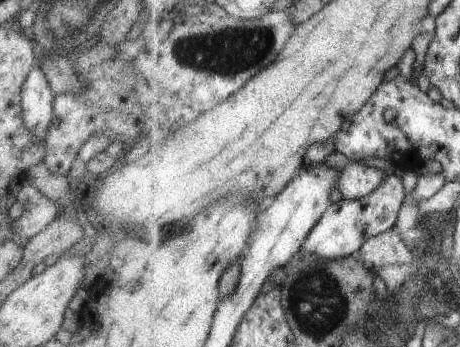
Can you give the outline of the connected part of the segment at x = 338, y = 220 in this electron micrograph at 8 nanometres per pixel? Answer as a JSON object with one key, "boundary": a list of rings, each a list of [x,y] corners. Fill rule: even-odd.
{"boundary":[[[393,174],[387,175],[377,190],[367,196],[353,200],[341,199],[333,203],[309,233],[301,251],[316,254],[316,257],[322,259],[353,257],[369,239],[395,227],[406,193],[404,180]]]}

